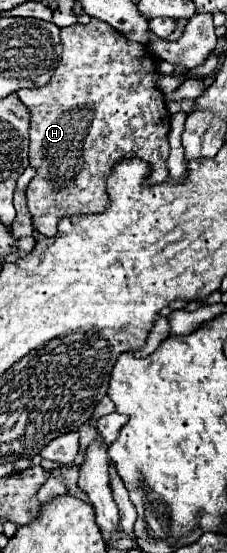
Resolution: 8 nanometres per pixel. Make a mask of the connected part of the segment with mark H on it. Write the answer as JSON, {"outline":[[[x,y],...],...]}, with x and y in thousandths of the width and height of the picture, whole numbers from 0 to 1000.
{"outline":[[[405,33],[388,43],[326,43],[300,51],[264,54],[264,72],[282,83],[264,116],[229,137],[229,145],[203,156],[176,159],[132,159],[132,163],[79,163],[79,177],[97,181],[97,188],[132,199],[141,221],[132,221],[132,300],[159,304],[159,318],[141,322],[141,329],[115,340],[115,354],[123,354],[123,376],[150,398],[150,412],[185,423],[185,427],[238,427],[256,420],[256,401],[282,391],[335,391],[352,383],[388,383],[388,387],[423,387],[449,383],[476,373],[476,358],[467,358],[467,322],[485,318],[493,304],[564,278],[581,275],[590,282],[643,289],[652,297],[670,297],[670,315],[661,315],[661,329],[722,329],[740,322],[740,304],[731,304],[731,289],[740,289],[740,235],[749,235],[749,203],[731,195],[722,184],[722,170],[696,159],[696,141],[705,130],[687,123],[687,108],[661,94],[661,87],[643,80],[608,80],[564,72],[555,65],[537,65],[520,54],[485,51],[485,43]]]}

